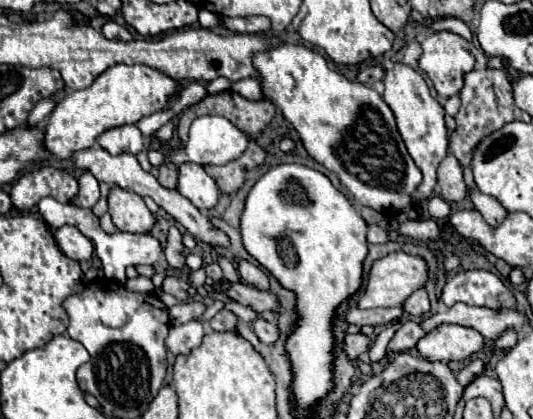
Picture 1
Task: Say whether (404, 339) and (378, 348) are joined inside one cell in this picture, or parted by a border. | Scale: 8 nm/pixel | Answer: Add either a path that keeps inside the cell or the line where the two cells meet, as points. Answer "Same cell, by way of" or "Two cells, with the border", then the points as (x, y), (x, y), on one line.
Two cells, with the border (387, 355), (386, 349), (388, 341), (391, 340), (391, 338), (395, 335), (395, 332), (398, 332), (403, 327), (405, 318)

